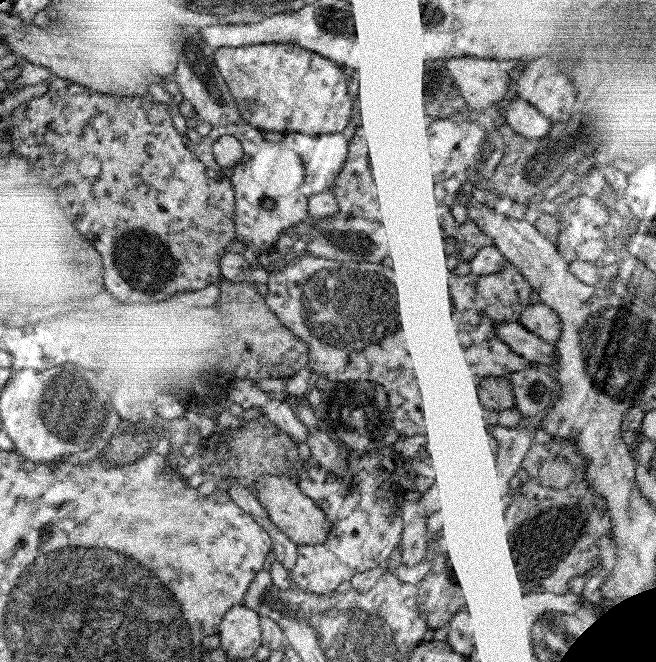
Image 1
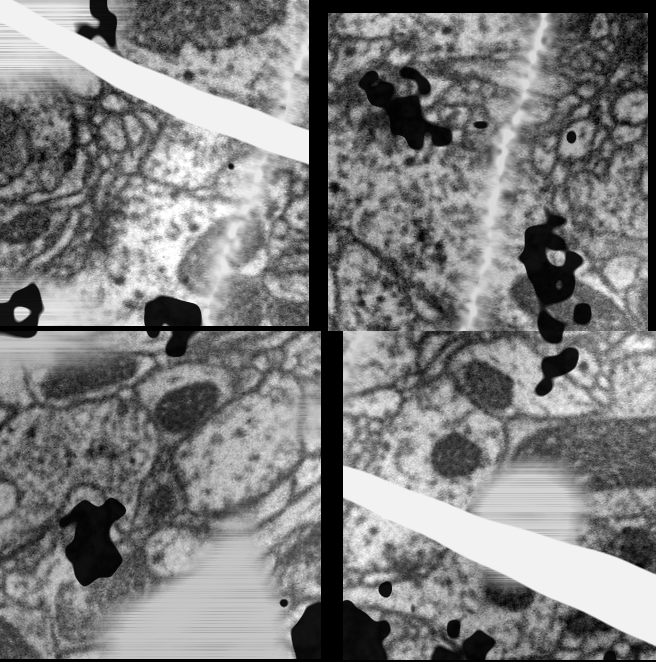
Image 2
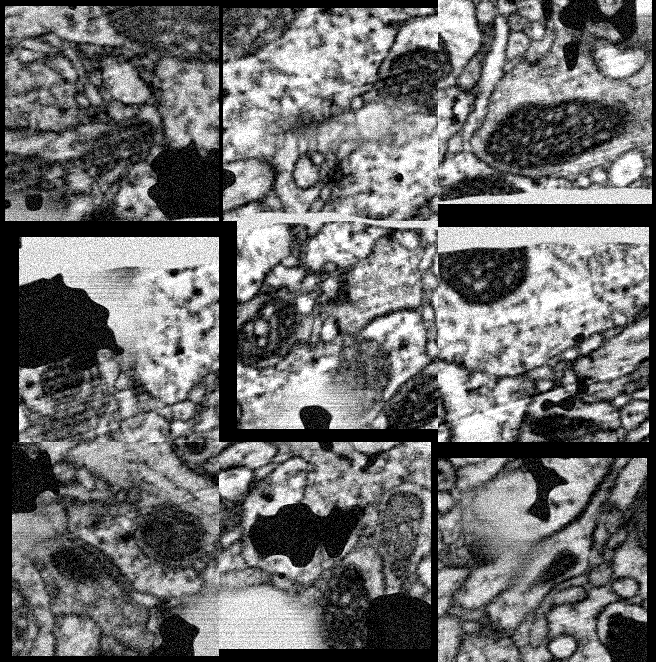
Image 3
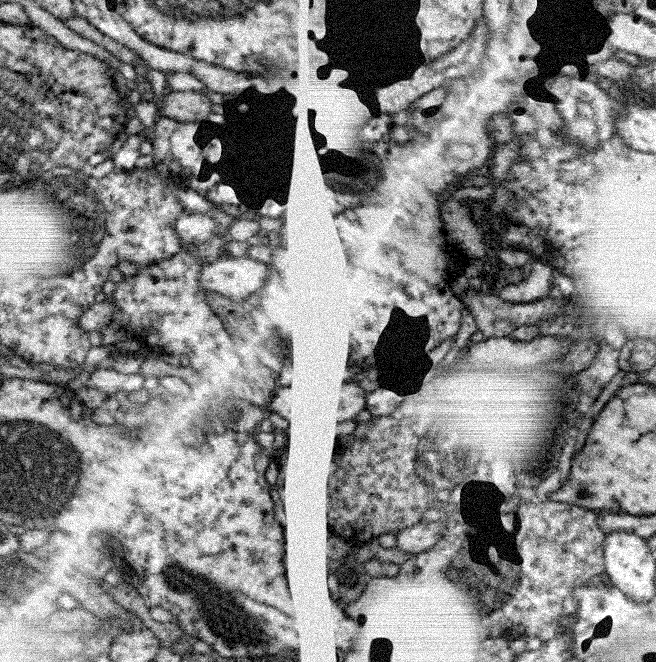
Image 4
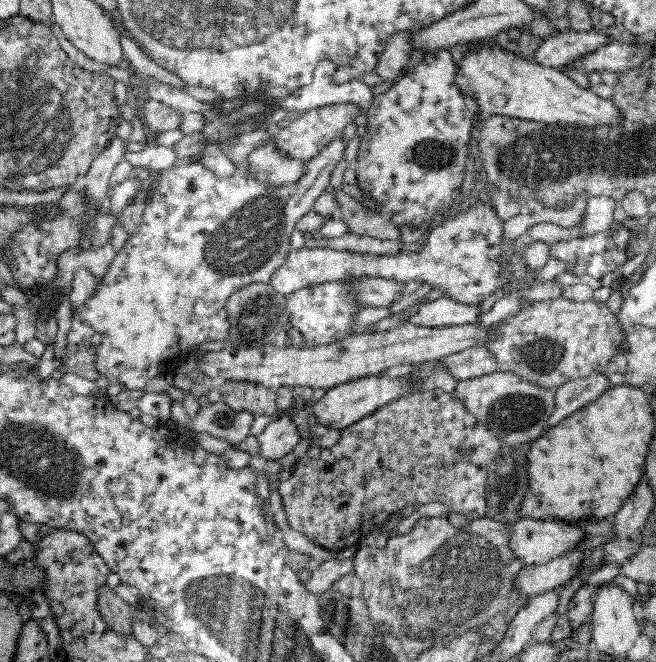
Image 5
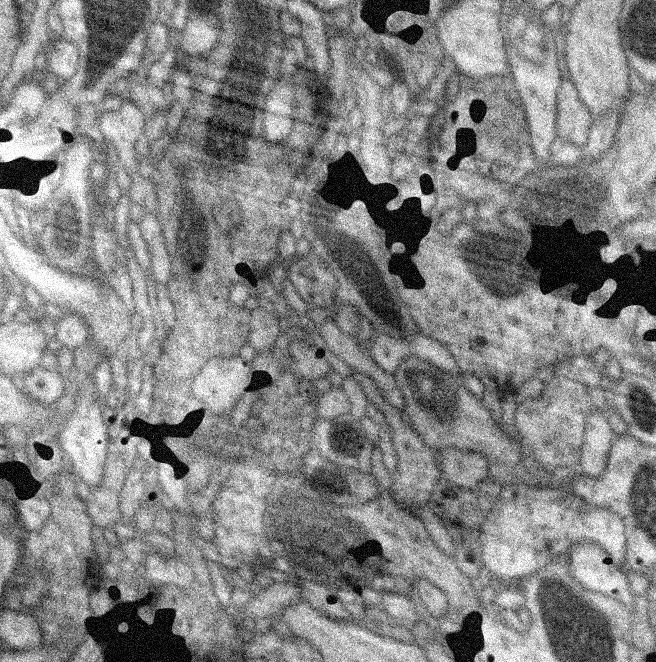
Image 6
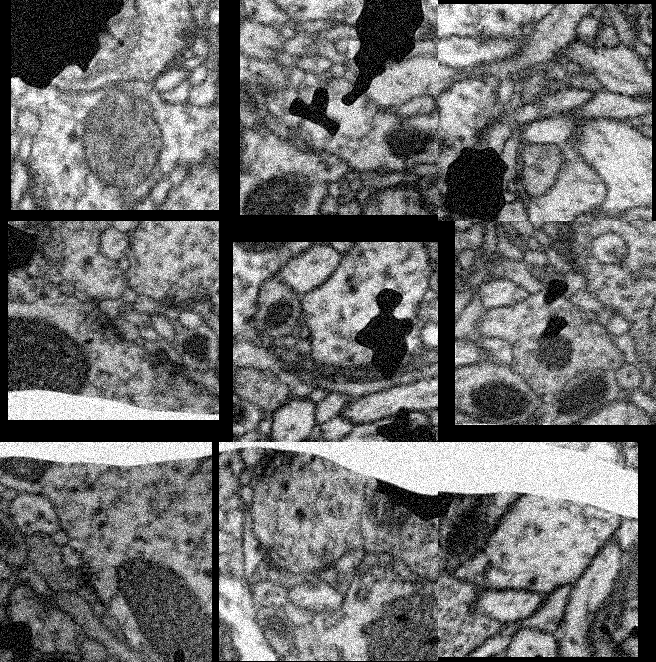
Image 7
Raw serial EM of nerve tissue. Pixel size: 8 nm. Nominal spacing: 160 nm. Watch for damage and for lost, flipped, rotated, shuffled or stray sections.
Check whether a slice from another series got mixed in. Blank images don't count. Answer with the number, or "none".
6

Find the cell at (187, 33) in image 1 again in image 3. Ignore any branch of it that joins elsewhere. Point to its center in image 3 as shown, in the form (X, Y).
(558, 416)

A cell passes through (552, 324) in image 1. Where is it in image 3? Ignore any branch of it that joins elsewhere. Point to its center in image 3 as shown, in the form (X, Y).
(232, 485)

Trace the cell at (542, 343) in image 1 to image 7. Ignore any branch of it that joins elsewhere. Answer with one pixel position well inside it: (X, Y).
(425, 395)

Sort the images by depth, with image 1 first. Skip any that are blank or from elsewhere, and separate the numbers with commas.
1, 3, 2, 5, 7, 4

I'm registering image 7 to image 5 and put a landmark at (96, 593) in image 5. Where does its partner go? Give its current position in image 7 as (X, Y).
(37, 561)

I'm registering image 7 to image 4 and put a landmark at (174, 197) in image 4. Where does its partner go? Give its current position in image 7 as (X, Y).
(257, 132)

